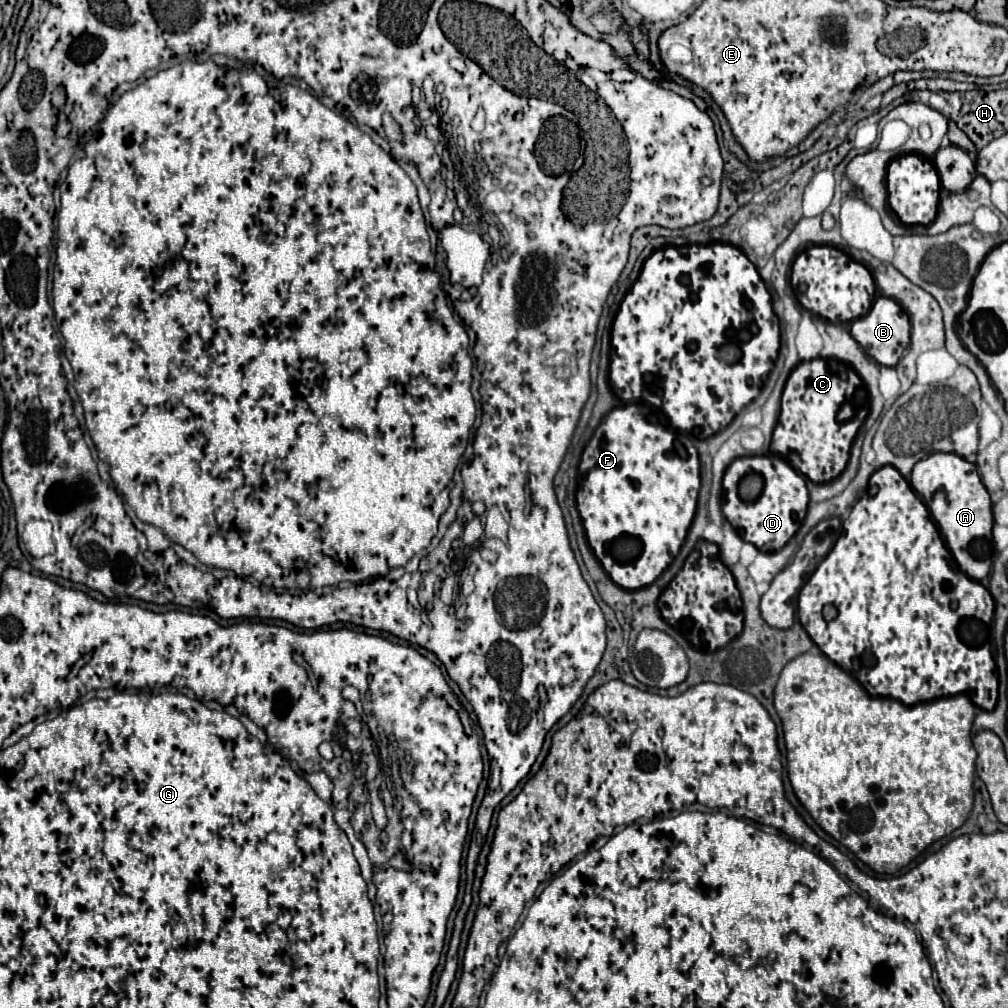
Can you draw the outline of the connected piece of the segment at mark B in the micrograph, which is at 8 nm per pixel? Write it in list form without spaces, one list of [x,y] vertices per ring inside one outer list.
[[[878,297],[874,301],[872,309],[864,317],[860,317],[852,323],[850,335],[864,349],[864,353],[868,357],[872,357],[878,365],[896,367],[896,363],[902,357],[902,349],[906,349],[910,343],[910,321],[908,321],[906,311],[902,311],[902,307],[894,299]]]

